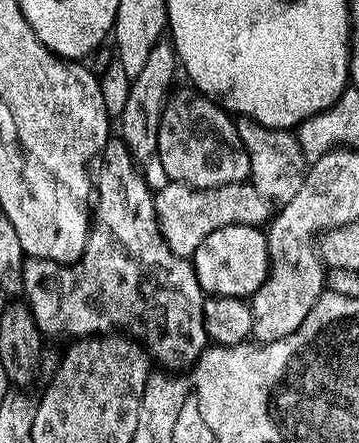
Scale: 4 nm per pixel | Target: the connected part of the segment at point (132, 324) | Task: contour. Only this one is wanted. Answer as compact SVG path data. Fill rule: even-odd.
M111 137L107 140L107 146L99 153L97 160L97 194L93 199L93 222L90 231L87 233L87 244L83 250L82 265L71 265L66 269L64 264L54 263L48 259L32 259L30 257L23 260L23 289L22 294L25 296L25 302L31 308L35 324L43 332L44 336L51 335L67 335L71 337L90 337L97 334L108 334L114 331L125 332L133 339L140 341L147 349L148 354L158 363L158 361L171 371L179 371L189 367L195 363L204 348L209 345L207 334L204 327L204 301L206 299L205 292L197 281L195 269L191 259L182 259L177 257L177 253L173 253L173 249L169 249L169 245L165 241L165 237L159 228L159 218L157 217L157 209L155 208L155 196L153 187L143 180L140 164L136 163L135 156L129 153L129 149L125 145L122 137ZM87 267L95 270L95 283L91 283L91 271Z

